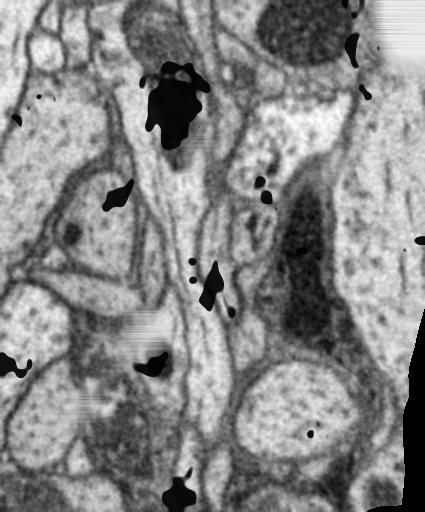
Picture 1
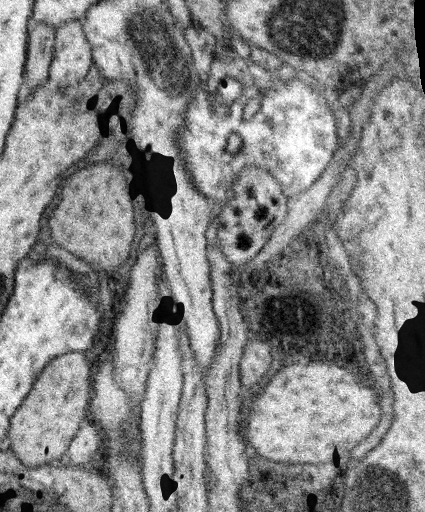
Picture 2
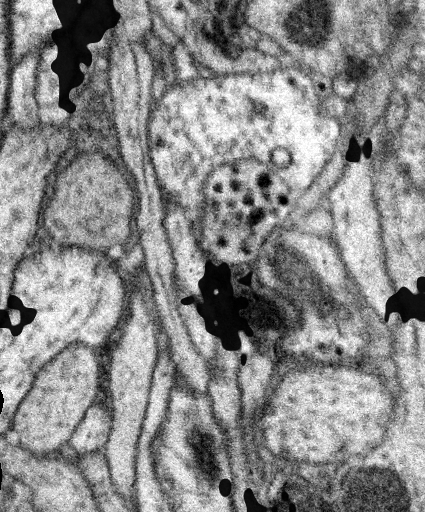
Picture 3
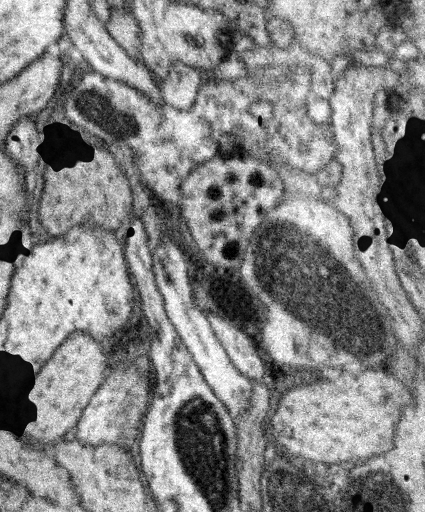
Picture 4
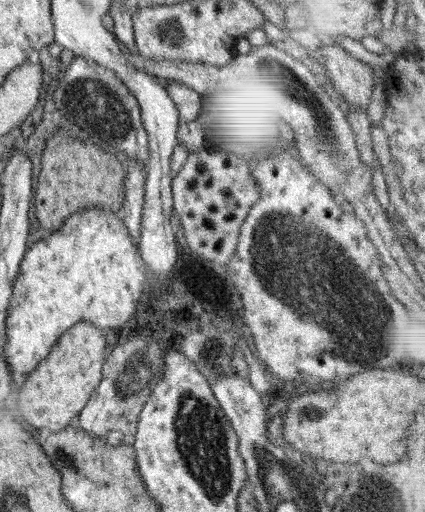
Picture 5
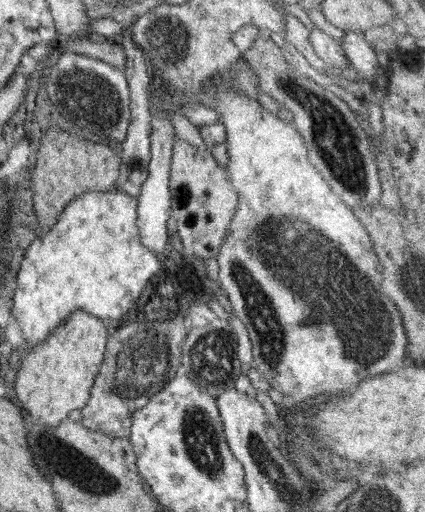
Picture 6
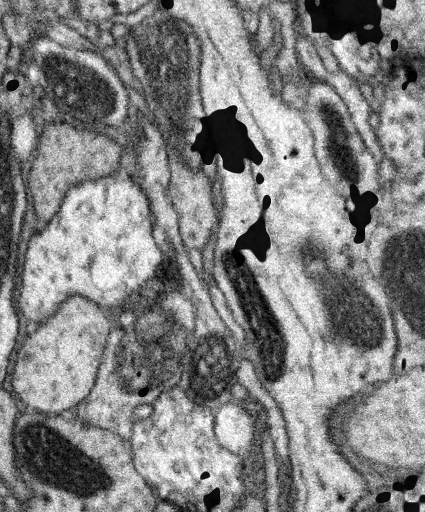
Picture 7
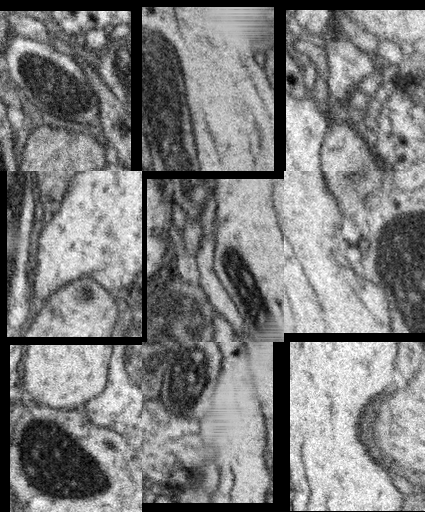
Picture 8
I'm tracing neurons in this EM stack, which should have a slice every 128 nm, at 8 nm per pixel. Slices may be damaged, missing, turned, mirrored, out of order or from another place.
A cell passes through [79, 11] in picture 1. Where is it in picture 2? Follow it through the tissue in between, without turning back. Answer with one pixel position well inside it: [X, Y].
[73, 59]

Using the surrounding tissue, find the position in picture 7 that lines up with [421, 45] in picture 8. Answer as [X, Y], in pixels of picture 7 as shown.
[419, 36]

